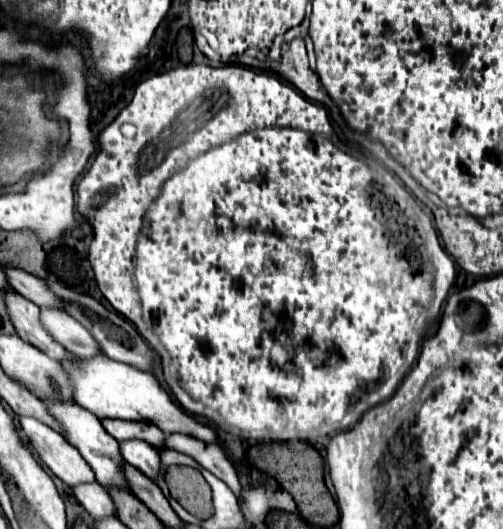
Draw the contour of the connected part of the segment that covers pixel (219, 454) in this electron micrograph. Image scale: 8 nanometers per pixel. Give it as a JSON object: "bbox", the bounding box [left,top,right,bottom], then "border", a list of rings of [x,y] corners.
{"bbox":[169,433,243,499],"border":[[[173,433],[173,435],[169,435],[169,447],[193,457],[203,469],[207,469],[209,473],[219,477],[223,483],[227,483],[229,489],[237,495],[237,499],[241,497],[243,487],[239,483],[237,471],[217,445],[205,445],[201,441],[195,441],[193,437]]]}

